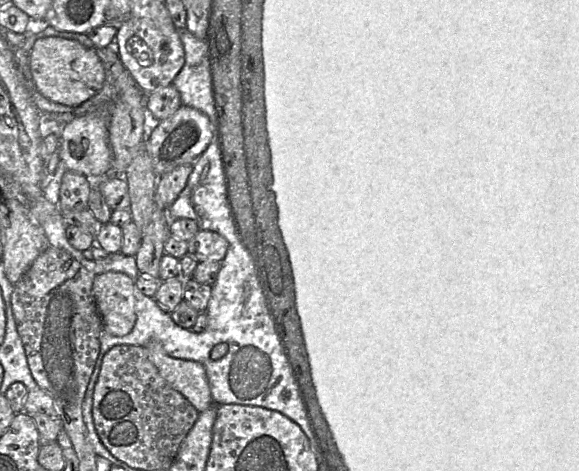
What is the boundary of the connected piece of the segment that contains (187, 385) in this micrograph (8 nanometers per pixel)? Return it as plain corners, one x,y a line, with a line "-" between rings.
157,341
149,342
146,349
161,376
173,389
180,392
199,413
216,405
212,399
205,368
200,362
173,358

